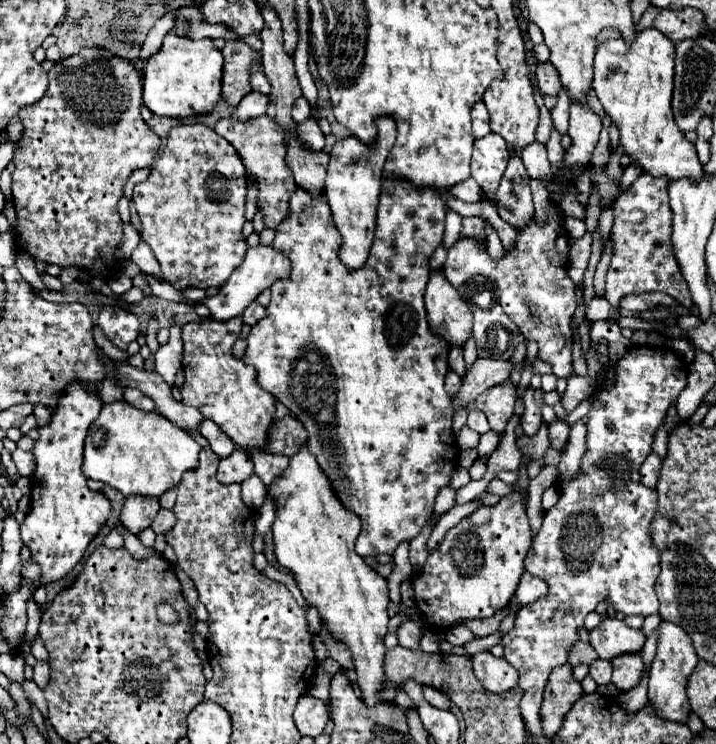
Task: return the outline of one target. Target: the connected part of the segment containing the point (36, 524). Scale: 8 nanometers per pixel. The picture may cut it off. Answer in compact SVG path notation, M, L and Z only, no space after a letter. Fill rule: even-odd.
M73 379L59 395L49 425L37 427L39 439L33 447L37 469L31 477L31 511L21 525L21 539L41 565L41 583L65 577L83 557L89 541L109 517L109 499L101 491L91 491L87 487L87 477L81 471L83 441L101 407L103 401L99 391L95 387L85 387L79 379Z

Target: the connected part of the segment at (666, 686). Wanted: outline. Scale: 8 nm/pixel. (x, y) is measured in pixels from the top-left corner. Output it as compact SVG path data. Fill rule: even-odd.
M661 621L657 627L659 639L657 639L657 655L653 659L651 671L649 671L649 701L659 707L659 713L663 713L663 717L671 719L671 721L687 721L689 715L689 701L687 701L687 677L691 675L691 671L695 669L699 657L691 645L691 637L687 637L687 633L669 621Z

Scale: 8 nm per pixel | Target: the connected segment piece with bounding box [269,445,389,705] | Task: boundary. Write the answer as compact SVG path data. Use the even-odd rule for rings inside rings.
M301 445L301 449L289 457L287 469L269 485L269 497L277 505L273 539L279 565L295 573L297 587L307 603L319 609L319 615L333 637L349 647L363 701L375 705L381 701L377 691L385 681L383 637L389 621L389 589L387 579L371 569L353 549L361 531L361 519L345 509L341 499L335 495L333 483L327 479L307 445Z

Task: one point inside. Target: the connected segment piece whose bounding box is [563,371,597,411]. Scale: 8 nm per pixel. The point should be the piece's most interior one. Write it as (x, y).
(577, 387)

